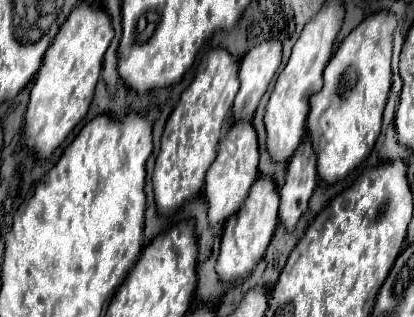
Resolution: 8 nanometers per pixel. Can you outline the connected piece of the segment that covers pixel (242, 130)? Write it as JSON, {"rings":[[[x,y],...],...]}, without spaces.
{"rings":[[[237,120],[231,126],[231,132],[225,134],[225,138],[219,142],[219,152],[215,162],[211,164],[207,172],[205,182],[205,200],[209,204],[209,224],[223,224],[231,214],[239,210],[243,200],[247,198],[247,192],[251,184],[257,178],[257,164],[259,164],[259,150],[257,150],[257,132],[251,122]]]}

